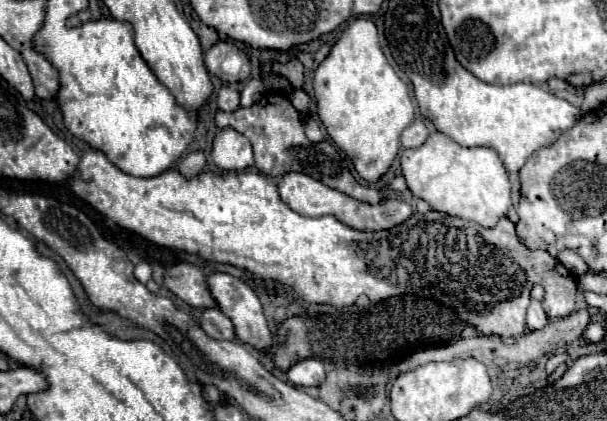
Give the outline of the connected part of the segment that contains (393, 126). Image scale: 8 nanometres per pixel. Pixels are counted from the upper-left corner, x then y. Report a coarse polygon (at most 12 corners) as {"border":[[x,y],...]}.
{"border":[[349,23],[315,69],[319,119],[365,181],[415,107],[375,23]]}

